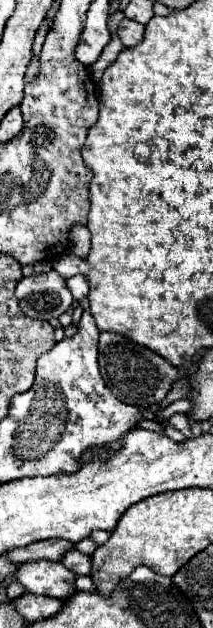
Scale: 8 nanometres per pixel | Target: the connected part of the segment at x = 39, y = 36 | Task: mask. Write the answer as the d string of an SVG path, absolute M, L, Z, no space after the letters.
M44 20L44 22L40 24L40 28L38 28L38 32L36 32L36 40L34 40L34 56L40 56L40 50L42 50L42 44L44 44L44 38L46 38L46 34L48 34L48 30L50 30L50 22Z

